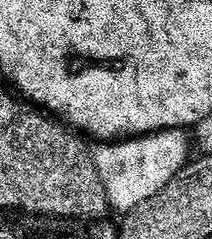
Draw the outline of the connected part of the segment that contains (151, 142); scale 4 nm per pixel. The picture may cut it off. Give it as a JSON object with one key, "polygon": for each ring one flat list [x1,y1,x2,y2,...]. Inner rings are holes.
{"polygon":[[186,130,159,131,155,135,136,135,133,139,103,141,94,148,93,154,97,173,101,173,101,185,105,185,105,193,109,197,112,208,120,213,128,213,151,197,156,197,181,171,192,158,193,139]]}

